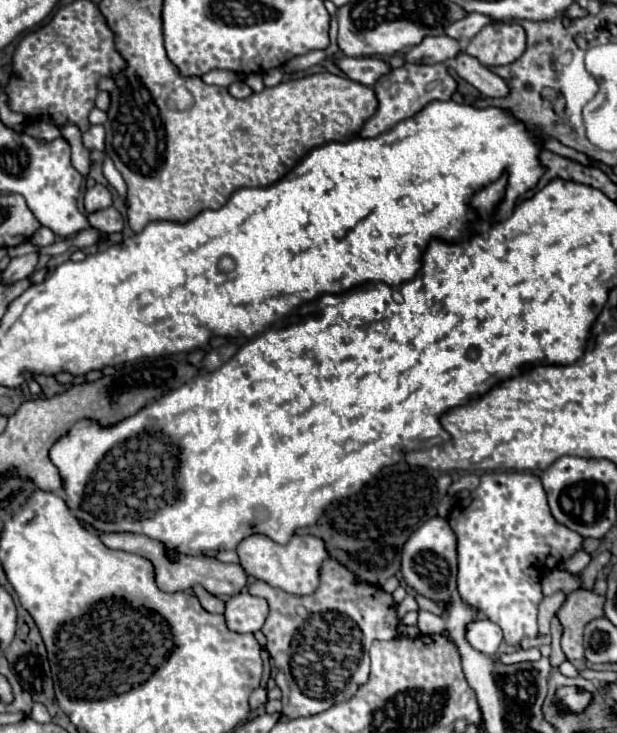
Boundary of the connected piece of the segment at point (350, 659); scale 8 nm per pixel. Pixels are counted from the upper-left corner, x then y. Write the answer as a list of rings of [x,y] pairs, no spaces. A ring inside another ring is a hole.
[[[325,559],[319,569],[319,587],[311,595],[289,595],[281,589],[269,587],[263,581],[255,581],[249,585],[249,593],[255,597],[263,597],[269,603],[269,617],[263,625],[263,633],[267,637],[267,651],[273,655],[275,665],[279,669],[275,681],[283,691],[283,715],[295,717],[311,717],[331,709],[337,703],[349,701],[357,689],[367,683],[369,675],[369,647],[373,641],[389,641],[397,635],[397,603],[389,593],[381,587],[359,585],[351,571],[343,569],[337,561]]]

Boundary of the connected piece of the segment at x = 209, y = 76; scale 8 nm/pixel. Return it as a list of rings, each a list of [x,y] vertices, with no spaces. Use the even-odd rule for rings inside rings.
[[[213,69],[213,71],[209,71],[209,73],[205,73],[203,77],[201,77],[205,83],[209,83],[209,85],[219,85],[219,87],[229,87],[231,83],[237,83],[241,77],[237,75],[237,73],[233,73],[233,71],[223,71],[223,69]]]

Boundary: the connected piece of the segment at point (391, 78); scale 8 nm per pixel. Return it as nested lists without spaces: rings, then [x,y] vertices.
[[[405,63],[399,69],[391,69],[385,73],[375,85],[373,91],[377,95],[379,107],[375,115],[363,125],[359,137],[371,139],[383,133],[383,129],[391,129],[391,125],[397,125],[399,121],[405,121],[407,117],[415,117],[415,113],[423,111],[431,101],[443,99],[449,101],[451,95],[457,91],[457,81],[449,75],[447,67],[443,63],[435,65],[421,65],[421,63]]]

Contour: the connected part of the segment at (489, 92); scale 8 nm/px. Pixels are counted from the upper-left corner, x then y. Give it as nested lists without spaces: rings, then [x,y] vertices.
[[[465,53],[457,55],[457,75],[461,79],[465,79],[467,83],[471,83],[483,97],[507,97],[509,95],[509,87],[507,83],[491,73],[487,67],[483,67],[479,61],[475,61],[475,57],[467,57]]]

